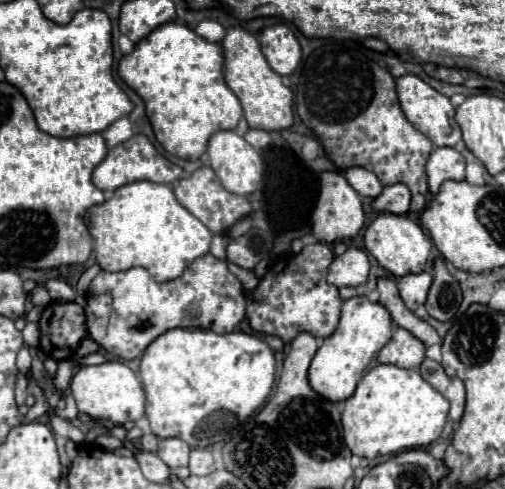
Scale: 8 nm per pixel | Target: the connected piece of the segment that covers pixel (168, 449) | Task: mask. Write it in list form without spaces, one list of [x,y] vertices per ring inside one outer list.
[[[161,439],[159,441],[159,451],[157,455],[171,467],[181,467],[181,465],[187,465],[189,463],[189,453],[191,453],[191,447],[181,441],[181,439]]]

